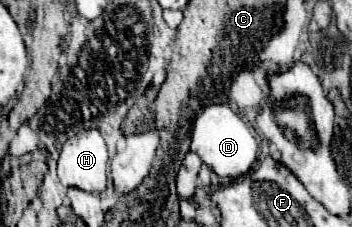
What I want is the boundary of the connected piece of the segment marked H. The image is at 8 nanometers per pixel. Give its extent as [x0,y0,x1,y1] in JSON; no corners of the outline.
[57,129,107,193]

